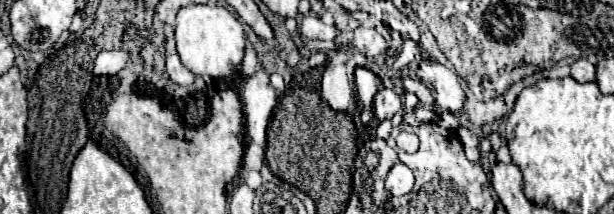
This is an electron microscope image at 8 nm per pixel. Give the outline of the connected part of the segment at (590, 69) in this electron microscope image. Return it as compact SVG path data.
M578 59L578 61L572 63L572 77L578 83L594 81L596 79L596 67L590 61L586 61L586 59Z

